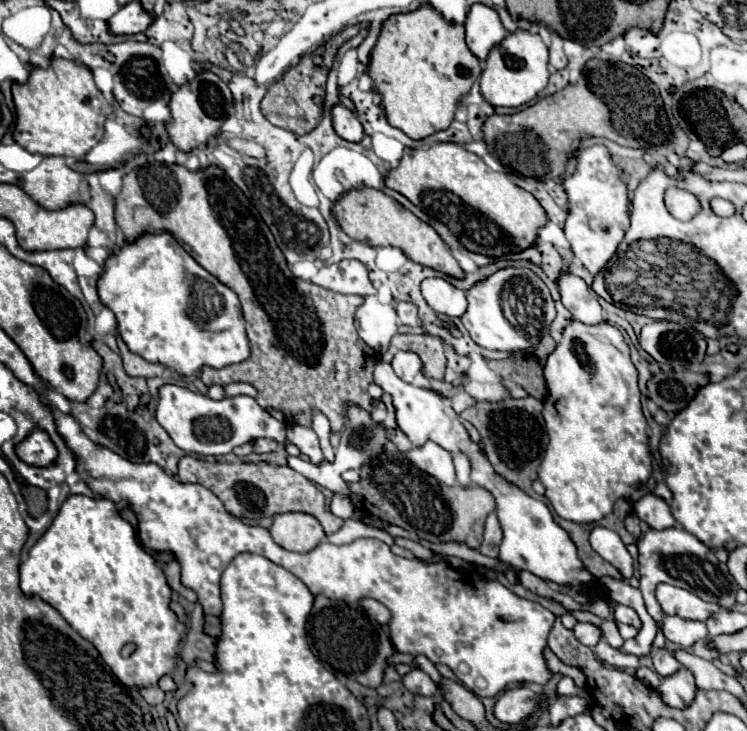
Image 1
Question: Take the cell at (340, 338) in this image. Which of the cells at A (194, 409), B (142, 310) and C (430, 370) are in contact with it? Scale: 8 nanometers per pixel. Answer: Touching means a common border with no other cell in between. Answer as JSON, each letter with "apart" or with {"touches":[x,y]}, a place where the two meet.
{"A":{"touches":[259,404]},"B":{"touches":[219,281]},"C":"apart"}

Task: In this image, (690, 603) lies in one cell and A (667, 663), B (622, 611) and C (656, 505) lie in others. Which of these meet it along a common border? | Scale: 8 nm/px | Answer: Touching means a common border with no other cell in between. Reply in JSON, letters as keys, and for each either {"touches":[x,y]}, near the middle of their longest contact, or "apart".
{"A":"apart","B":"apart","C":"apart"}

